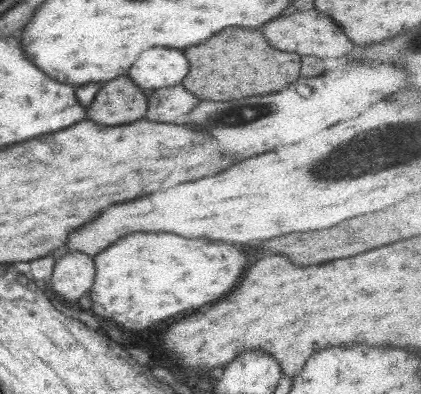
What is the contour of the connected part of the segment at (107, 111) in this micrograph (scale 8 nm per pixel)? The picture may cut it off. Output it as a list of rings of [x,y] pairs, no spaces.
[[[119,76],[95,94],[85,116],[87,120],[105,126],[135,122],[146,115],[147,102],[139,86],[135,86],[127,76]]]

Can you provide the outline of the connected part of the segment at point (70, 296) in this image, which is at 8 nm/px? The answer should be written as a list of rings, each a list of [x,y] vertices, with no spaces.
[[[77,250],[56,256],[46,290],[57,303],[70,306],[90,290],[93,284],[93,260]]]

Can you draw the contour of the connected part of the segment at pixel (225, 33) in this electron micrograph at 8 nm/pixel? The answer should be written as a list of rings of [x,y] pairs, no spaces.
[[[225,28],[217,34],[213,34],[207,42],[197,44],[197,46],[189,46],[183,54],[185,54],[189,66],[199,72],[199,86],[183,84],[183,88],[187,88],[199,100],[225,102],[231,98],[245,98],[245,96],[253,96],[253,94],[269,94],[273,90],[285,88],[287,84],[291,84],[299,76],[299,56],[297,54],[273,50],[257,30],[247,30],[247,28]]]

